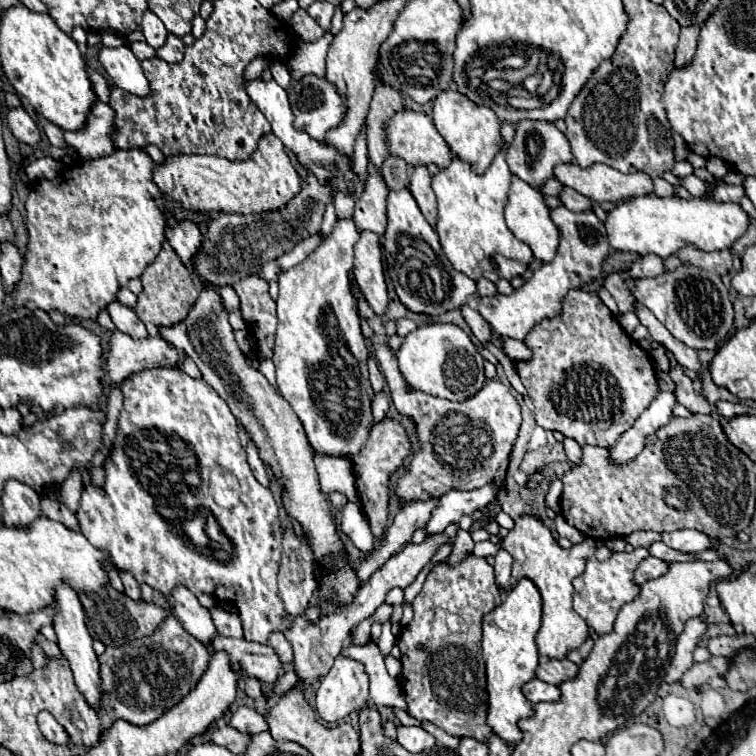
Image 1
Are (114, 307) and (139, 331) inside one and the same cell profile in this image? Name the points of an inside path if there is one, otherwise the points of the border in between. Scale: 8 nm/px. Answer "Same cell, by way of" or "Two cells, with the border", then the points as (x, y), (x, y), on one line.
Same cell, by way of (127, 322)

